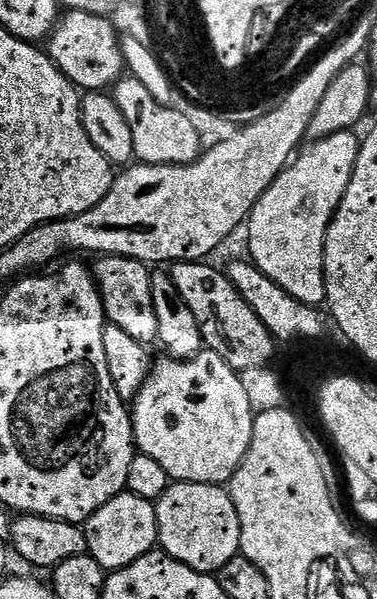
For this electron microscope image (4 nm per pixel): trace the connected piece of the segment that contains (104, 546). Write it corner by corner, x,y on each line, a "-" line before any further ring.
130,493
114,495
87,519
87,550
102,565
104,572
120,571
156,550
159,541
156,527
155,503
152,500

